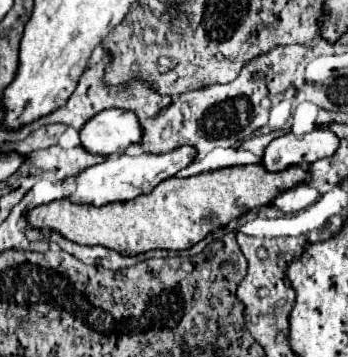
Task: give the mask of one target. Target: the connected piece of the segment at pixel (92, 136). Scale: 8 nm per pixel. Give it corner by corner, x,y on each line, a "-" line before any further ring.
105,109
93,115
81,129
81,145
89,153
119,155
141,139
141,127
133,111

